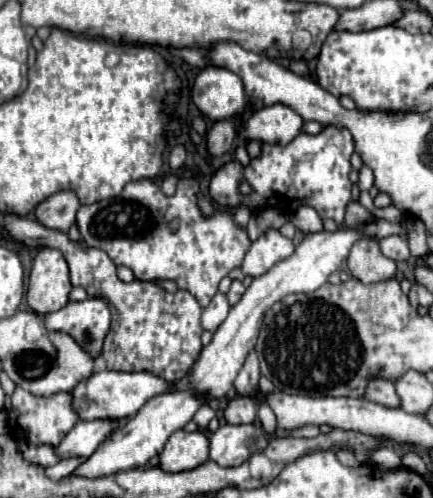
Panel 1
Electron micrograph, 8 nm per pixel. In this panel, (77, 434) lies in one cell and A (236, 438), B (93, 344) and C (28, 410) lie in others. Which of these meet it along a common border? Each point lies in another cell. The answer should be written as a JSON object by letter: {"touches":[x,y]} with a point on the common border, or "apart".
{"A":"apart","B":"apart","C":{"touches":[67,433]}}

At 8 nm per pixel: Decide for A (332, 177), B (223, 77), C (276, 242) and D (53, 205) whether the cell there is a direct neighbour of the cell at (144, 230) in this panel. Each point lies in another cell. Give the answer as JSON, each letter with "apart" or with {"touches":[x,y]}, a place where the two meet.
{"A":{"touches":[224,208]},"B":"apart","C":{"touches":[245,254]},"D":{"touches":[76,214]}}

